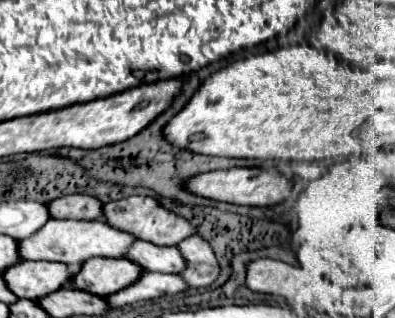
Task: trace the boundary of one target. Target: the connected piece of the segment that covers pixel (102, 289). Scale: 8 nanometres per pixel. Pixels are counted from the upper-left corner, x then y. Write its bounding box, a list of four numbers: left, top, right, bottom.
[71,258,141,298]

